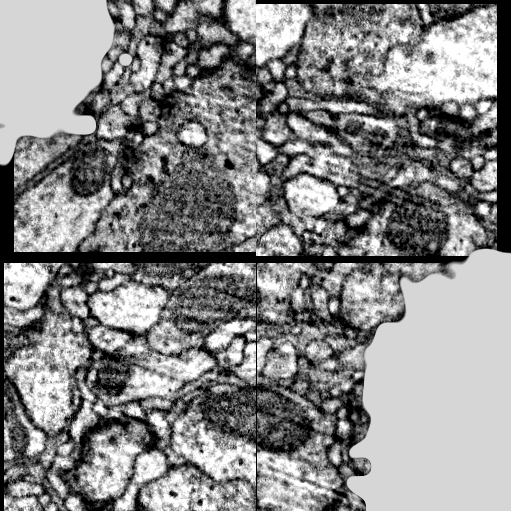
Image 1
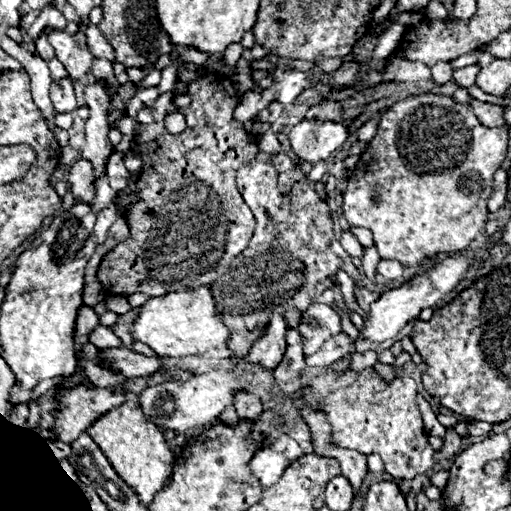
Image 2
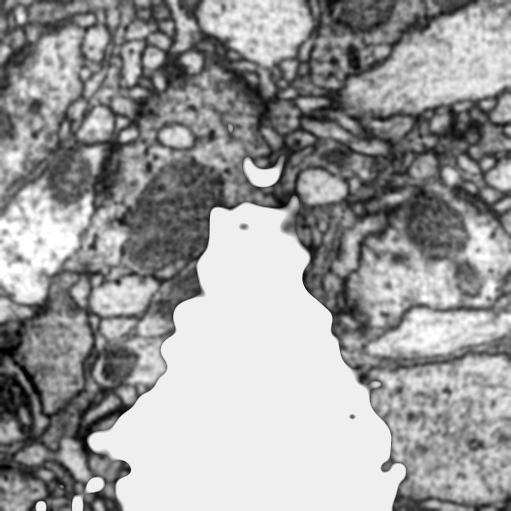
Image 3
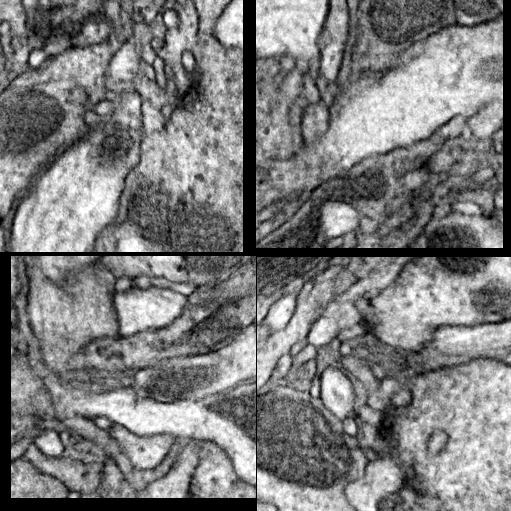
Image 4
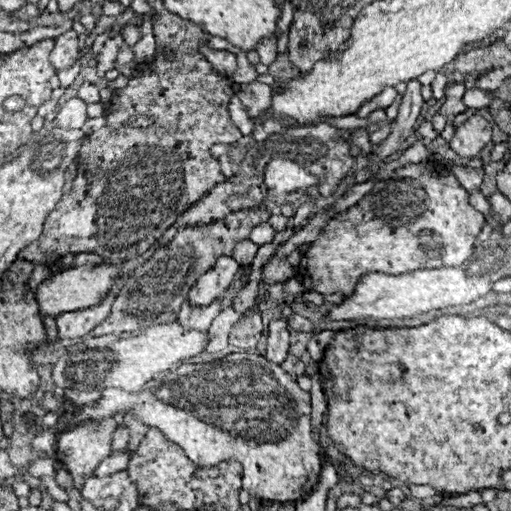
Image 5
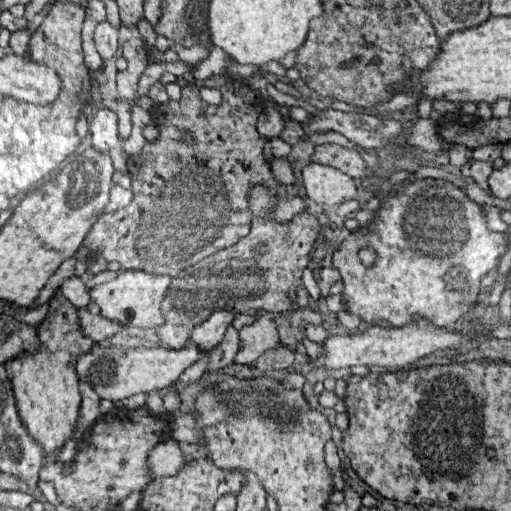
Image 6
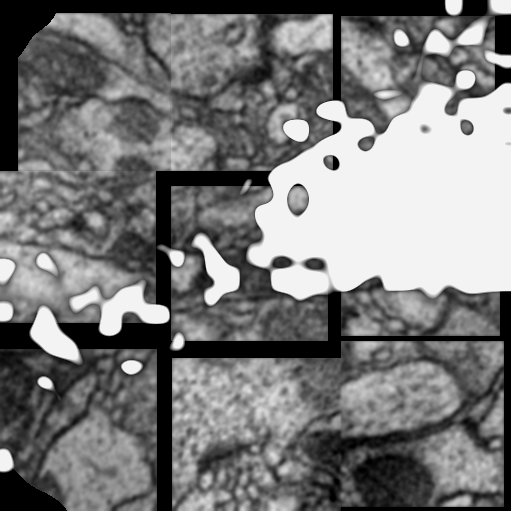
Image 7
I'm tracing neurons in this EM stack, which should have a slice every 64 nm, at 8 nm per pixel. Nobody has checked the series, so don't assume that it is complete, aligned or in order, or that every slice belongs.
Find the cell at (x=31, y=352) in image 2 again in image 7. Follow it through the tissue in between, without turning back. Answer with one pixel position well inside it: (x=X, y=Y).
(x=414, y=395)

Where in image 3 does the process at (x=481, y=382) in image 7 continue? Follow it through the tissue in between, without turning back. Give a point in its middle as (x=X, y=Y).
(x=54, y=347)

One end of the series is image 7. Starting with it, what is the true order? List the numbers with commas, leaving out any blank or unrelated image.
7, 4, 5, 3, 1, 6, 2

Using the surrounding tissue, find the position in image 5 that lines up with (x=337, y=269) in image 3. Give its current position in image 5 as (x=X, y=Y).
(x=294, y=246)

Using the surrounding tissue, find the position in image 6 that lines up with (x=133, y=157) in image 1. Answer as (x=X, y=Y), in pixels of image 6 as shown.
(x=132, y=161)

